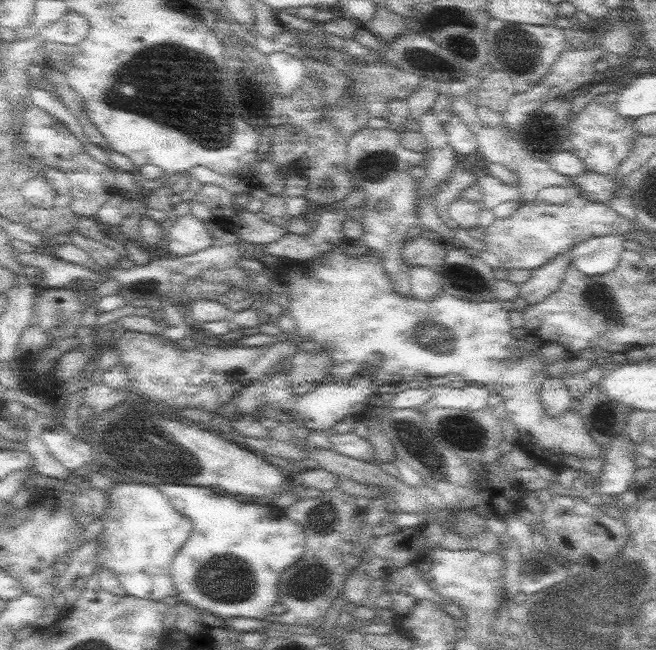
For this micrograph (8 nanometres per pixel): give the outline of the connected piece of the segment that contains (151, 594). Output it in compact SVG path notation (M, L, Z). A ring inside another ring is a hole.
M120 484L106 495L110 503L100 517L104 528L98 535L102 552L96 566L114 573L128 595L164 601L172 610L181 600L171 576L172 561L190 538L193 521L176 512L156 484Z

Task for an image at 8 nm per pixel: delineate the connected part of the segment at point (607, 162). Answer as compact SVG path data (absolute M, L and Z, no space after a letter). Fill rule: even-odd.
M618 90L597 95L590 104L571 119L569 140L574 147L572 152L575 152L592 172L616 175L618 165L630 153L632 143L640 137L640 134L634 130L636 120L626 119L617 114L616 102L618 96Z

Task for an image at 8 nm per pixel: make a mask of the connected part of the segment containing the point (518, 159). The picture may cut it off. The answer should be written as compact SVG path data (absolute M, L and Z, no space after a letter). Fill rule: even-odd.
M466 93L455 96L455 98L451 100L450 111L452 112L452 115L464 120L464 124L468 124L468 128L476 134L479 142L479 150L484 154L483 156L486 161L491 163L500 163L512 169L514 173L516 173L518 184L521 184L519 189L520 195L522 195L522 198L520 198L520 202L522 202L522 204L534 202L534 200L537 199L537 194L542 189L551 186L561 186L574 189L576 196L585 196L580 192L580 190L578 190L578 188L576 188L576 184L572 182L572 177L567 177L556 172L549 161L538 160L534 155L530 156L530 154L524 150L522 141L518 139L518 136L514 131L510 131L510 129L506 129L504 125L500 124L495 127L484 126L477 114L477 105L471 104L468 98L469 94Z

